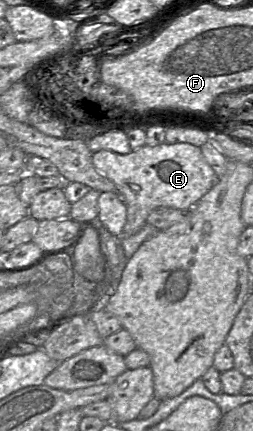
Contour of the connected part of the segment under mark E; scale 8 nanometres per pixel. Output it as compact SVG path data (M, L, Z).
M189 143L144 145L128 154L99 150L92 154L92 163L96 170L116 185L117 194L126 205L127 216L122 236L139 232L146 224L149 213L157 207L189 210L218 179L204 159L200 147Z

